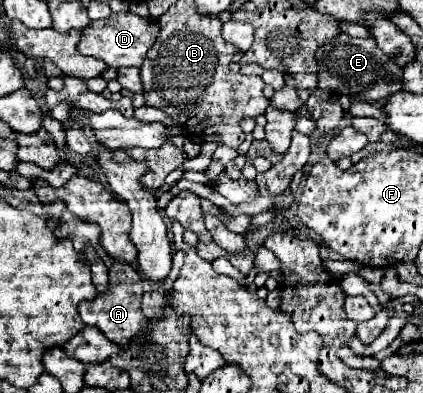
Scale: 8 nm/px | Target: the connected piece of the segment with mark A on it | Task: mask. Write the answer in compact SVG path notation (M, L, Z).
M116 261L108 269L108 291L100 293L92 301L82 301L78 305L78 313L86 325L98 327L108 339L112 339L116 345L124 347L130 337L144 331L148 325L148 319L140 313L140 297L144 293L144 277L136 271L136 267Z

